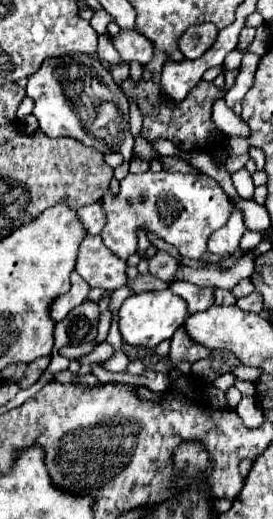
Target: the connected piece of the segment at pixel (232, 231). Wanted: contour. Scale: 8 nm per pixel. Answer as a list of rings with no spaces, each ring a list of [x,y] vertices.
[[[233,207],[231,209],[231,217],[229,221],[217,229],[215,233],[211,233],[207,249],[219,257],[227,257],[227,255],[235,255],[239,251],[239,239],[245,233],[245,223],[243,223],[243,213]]]

